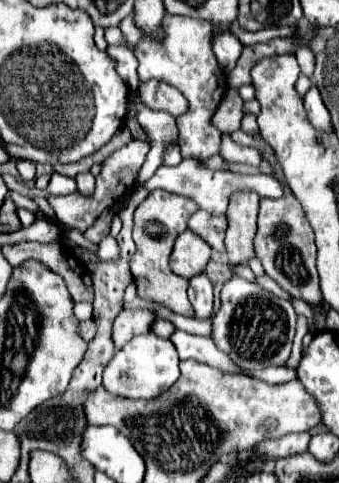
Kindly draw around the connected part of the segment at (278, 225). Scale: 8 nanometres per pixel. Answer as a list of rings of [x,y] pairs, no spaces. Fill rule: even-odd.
[[[293,194],[277,198],[277,200],[261,198],[257,226],[259,228],[257,228],[253,246],[255,246],[255,256],[261,260],[265,268],[265,274],[271,276],[285,292],[289,292],[295,298],[303,298],[309,304],[323,302],[323,296],[319,290],[319,276],[315,268],[317,248],[313,242],[313,230],[297,198]]]

